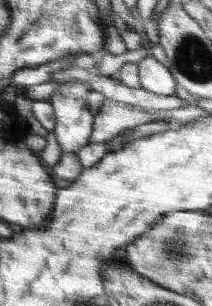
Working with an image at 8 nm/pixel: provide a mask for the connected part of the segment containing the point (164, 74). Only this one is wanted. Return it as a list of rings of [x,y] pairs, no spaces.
[[[143,55],[138,62],[139,81],[145,91],[160,96],[174,94],[176,81],[169,68],[161,64],[153,55]]]

